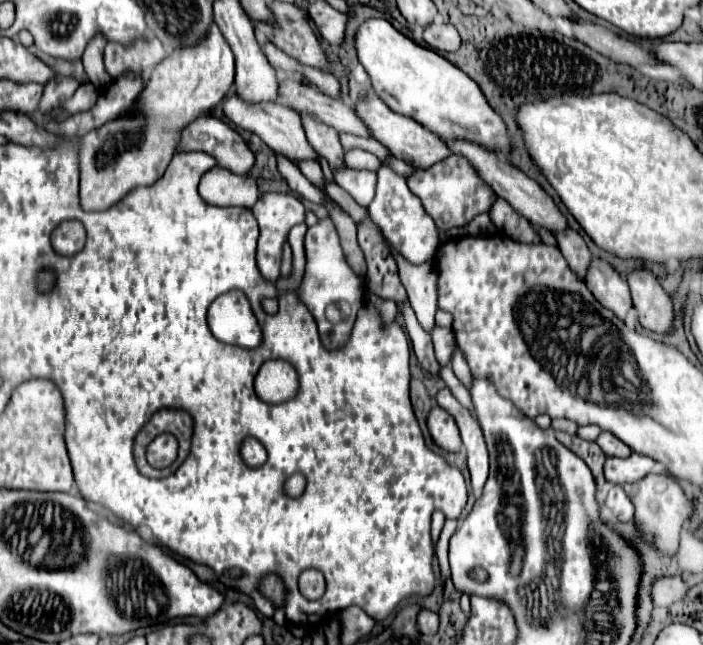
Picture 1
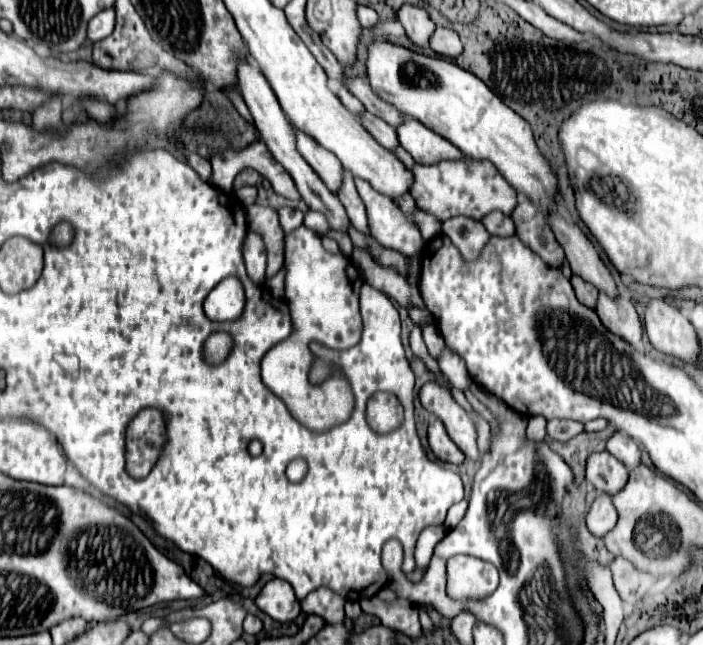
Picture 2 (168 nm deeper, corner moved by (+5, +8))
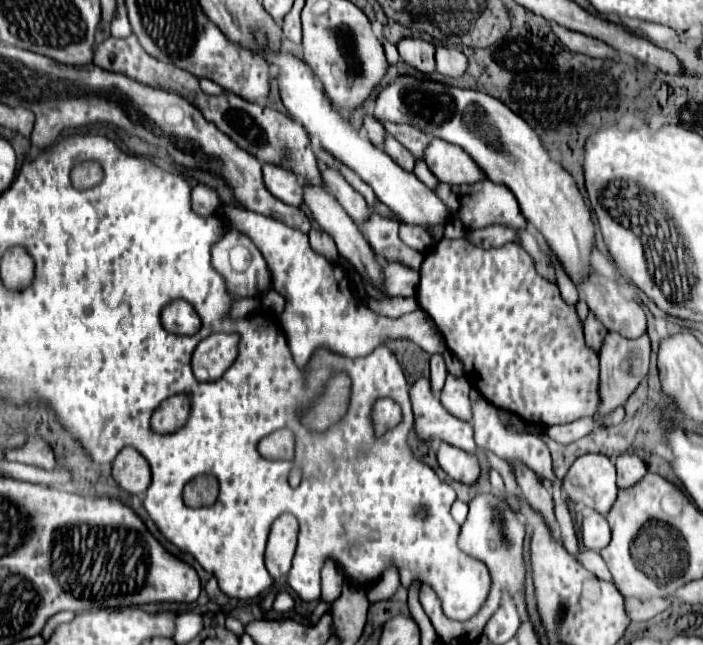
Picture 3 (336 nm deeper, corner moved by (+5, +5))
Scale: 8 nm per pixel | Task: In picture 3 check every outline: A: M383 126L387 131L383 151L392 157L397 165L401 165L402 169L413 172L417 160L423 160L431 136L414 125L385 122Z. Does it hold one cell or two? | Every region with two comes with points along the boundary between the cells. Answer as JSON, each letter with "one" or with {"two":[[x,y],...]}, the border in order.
{"A":{"two":[[387,134],[389,133],[393,136],[416,160]]}}

